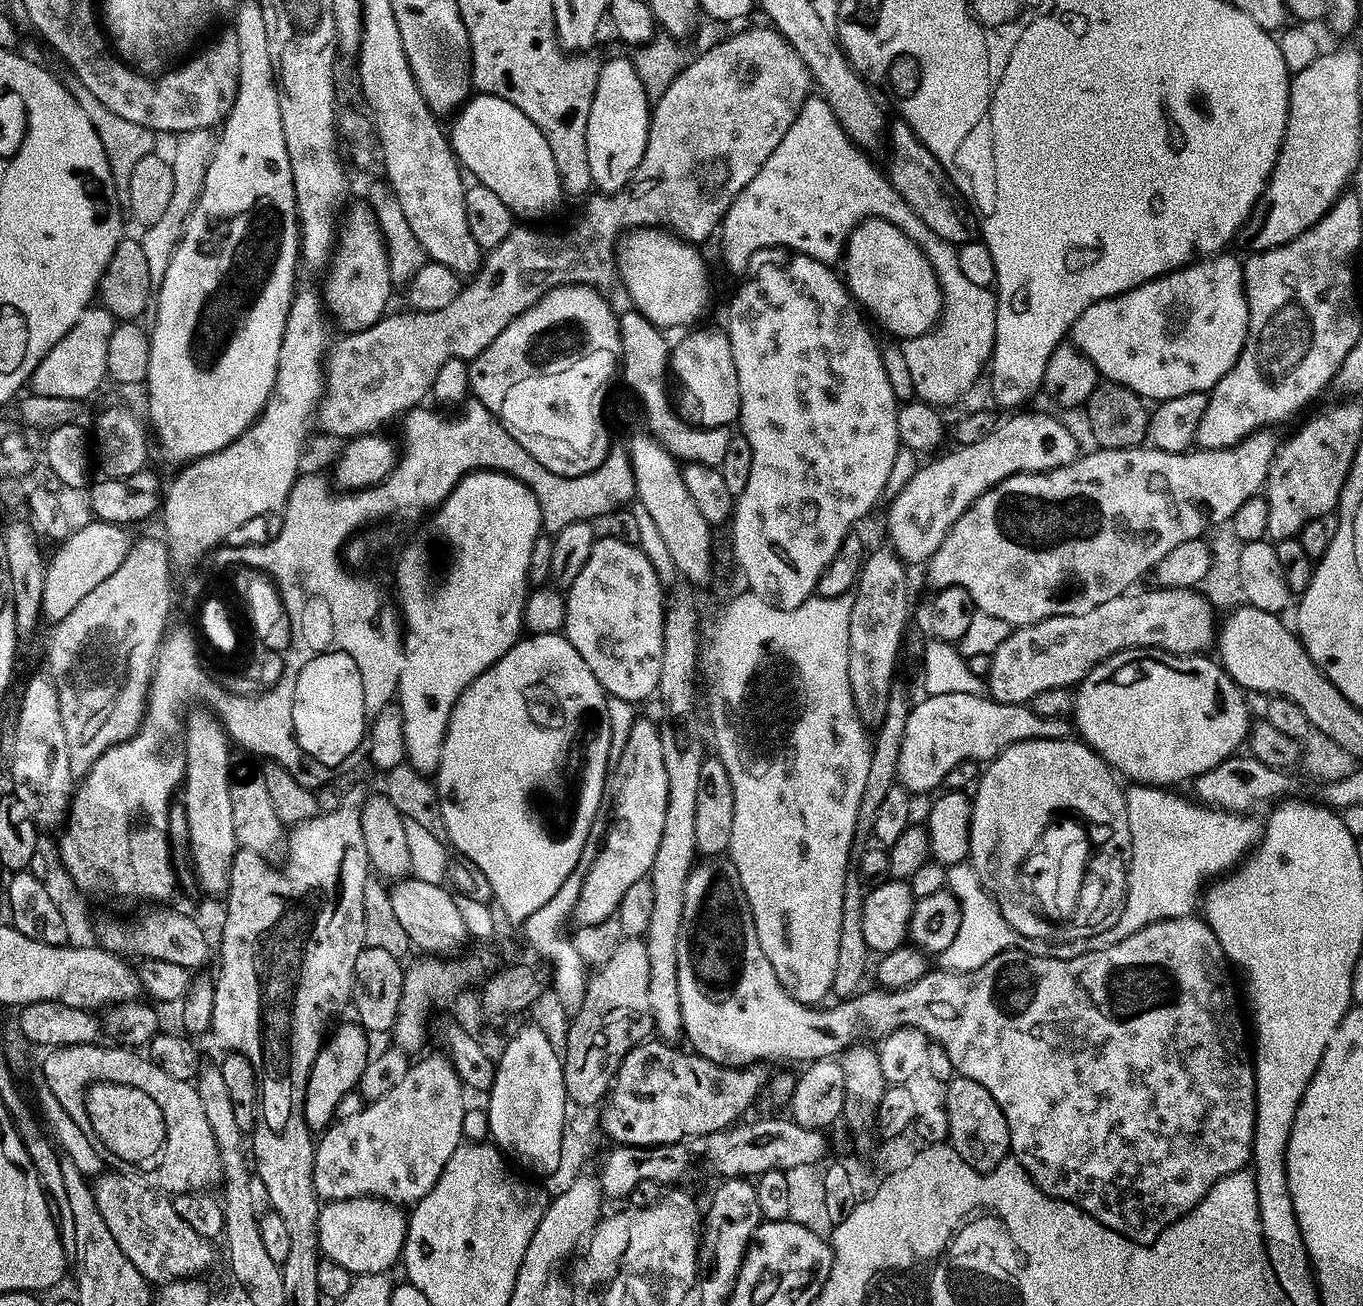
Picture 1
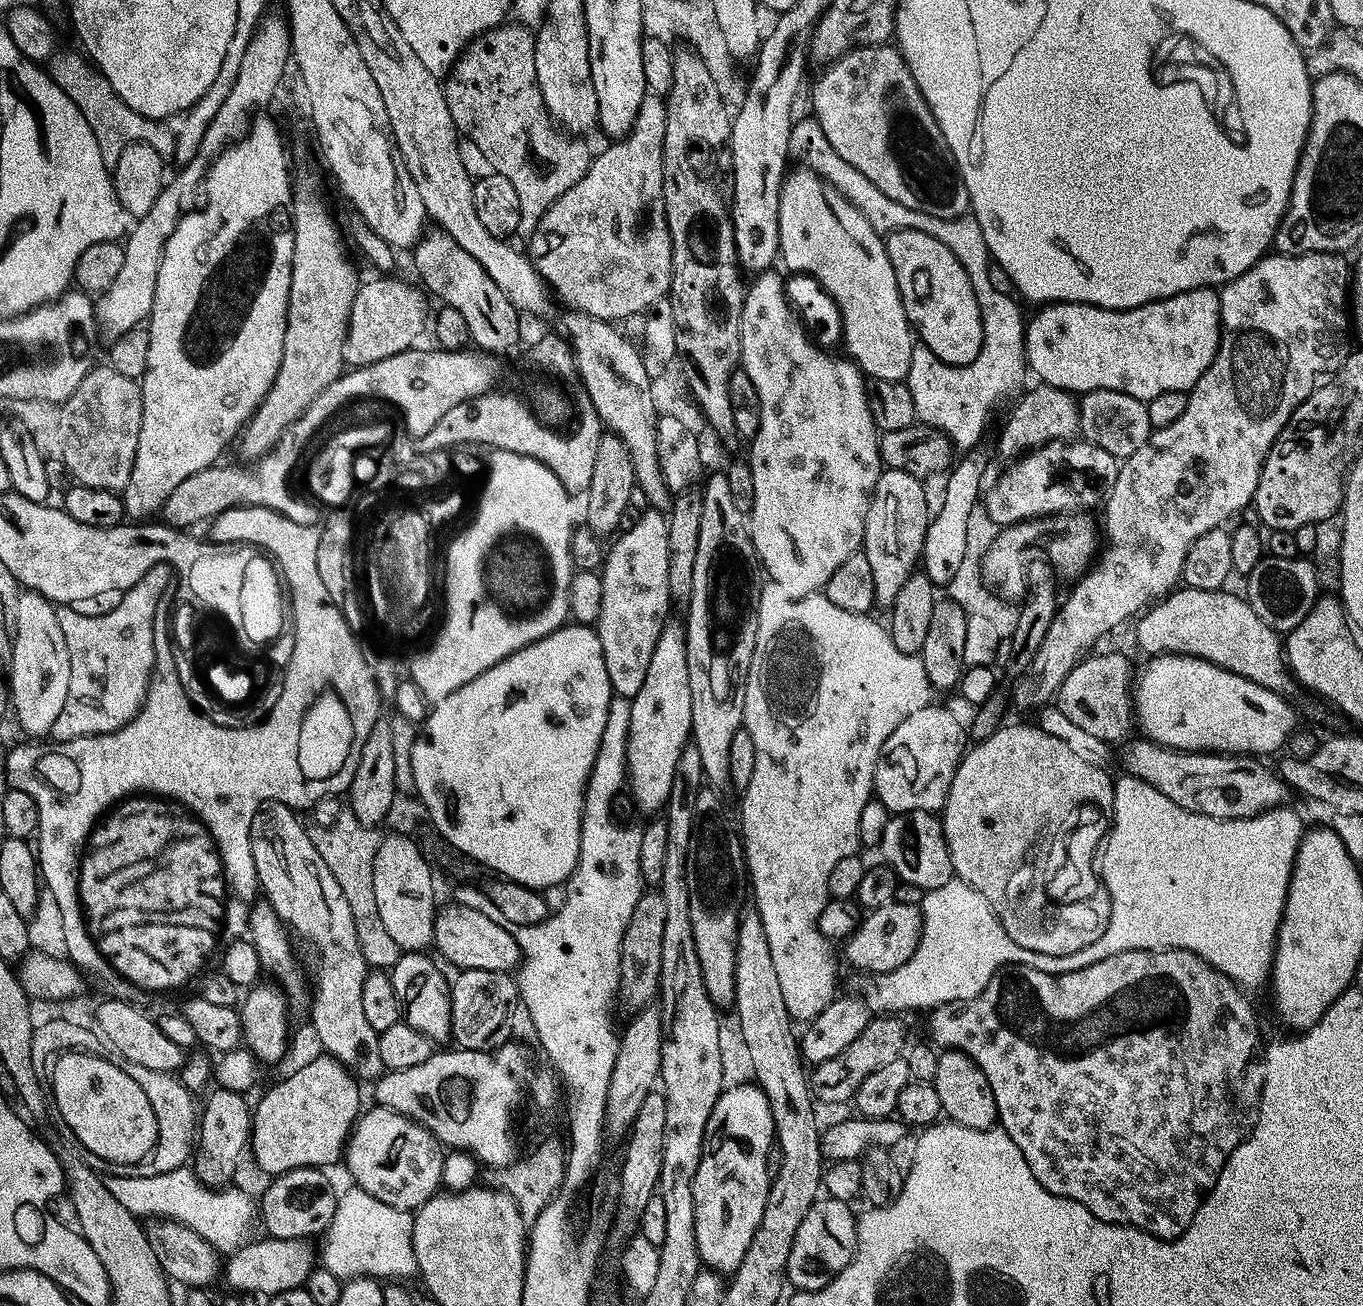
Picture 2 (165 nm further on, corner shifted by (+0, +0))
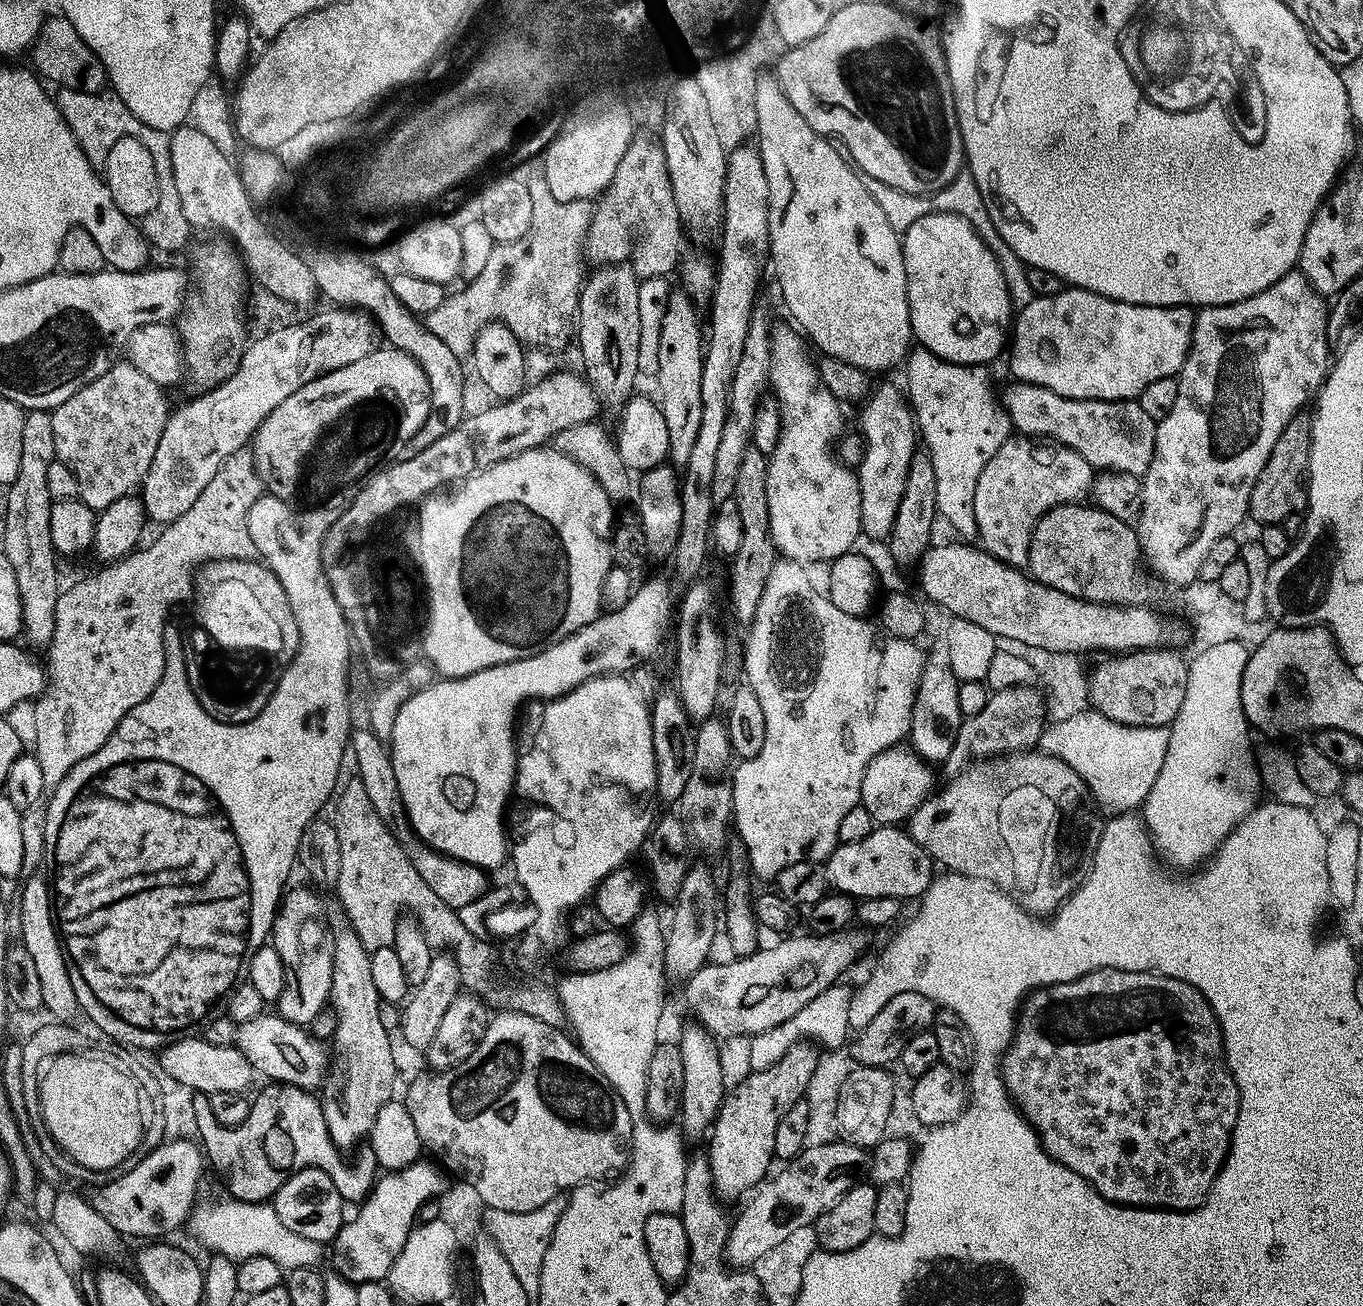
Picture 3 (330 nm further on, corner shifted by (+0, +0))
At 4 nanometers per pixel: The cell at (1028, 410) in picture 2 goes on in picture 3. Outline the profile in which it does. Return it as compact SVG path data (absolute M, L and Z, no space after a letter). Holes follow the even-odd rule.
M1013 434L1009 436L1006 442L1002 442L1002 446L998 446L994 458L990 458L990 462L986 462L982 474L978 474L978 486L974 489L974 518L976 519L976 534L979 543L985 552L989 552L991 556L998 558L1003 564L1009 564L1012 568L1023 569L1028 562L1030 538L1032 537L1033 530L1036 528L1037 522L1040 521L1050 509L1056 508L1059 504L1075 504L1083 501L1085 497L1091 493L1093 479L1094 469L1092 464L1086 462L1086 458L1082 458L1082 454L1078 454L1078 450L1067 448L1065 444L1055 443L1047 438L1033 438L1023 434Z

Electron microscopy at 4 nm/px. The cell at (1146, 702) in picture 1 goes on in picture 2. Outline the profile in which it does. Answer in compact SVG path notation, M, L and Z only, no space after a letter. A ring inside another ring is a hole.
M1162 652L1145 660L1148 661L1144 669L1141 672L1139 669L1134 676L1134 720L1147 739L1163 748L1185 753L1215 750L1221 754L1247 754L1249 757L1264 758L1264 755L1278 749L1281 751L1289 737L1297 731L1292 702L1266 686L1258 686L1258 682L1250 682L1250 678L1242 678L1222 666L1211 664L1209 660L1182 656L1179 652Z

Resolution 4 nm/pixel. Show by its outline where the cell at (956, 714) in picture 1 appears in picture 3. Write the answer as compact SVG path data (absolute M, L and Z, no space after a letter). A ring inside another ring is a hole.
M899 744L879 752L867 764L863 774L861 807L868 810L873 823L880 826L896 826L907 821L914 810L929 799L933 791L934 774L931 770L931 765L911 747Z

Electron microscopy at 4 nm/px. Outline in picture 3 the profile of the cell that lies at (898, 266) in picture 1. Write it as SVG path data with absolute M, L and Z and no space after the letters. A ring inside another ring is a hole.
M931 212L918 218L914 226L902 233L902 243L915 343L933 352L939 360L948 360L951 364L991 365L991 360L1000 351L1005 351L1010 325L1014 320L1014 309L1006 278L990 246L986 246L986 242L977 234L976 228L969 220L953 212Z

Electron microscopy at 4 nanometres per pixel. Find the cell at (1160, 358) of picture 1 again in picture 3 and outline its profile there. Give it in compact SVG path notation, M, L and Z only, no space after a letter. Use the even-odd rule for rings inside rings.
M1068 286L1058 294L1033 296L1028 305L1015 313L1010 328L1008 364L1019 383L1037 384L1046 390L1054 390L1054 394L1062 394L1062 398L1136 400L1150 382L1158 382L1158 378L1179 377L1192 345L1195 321L1193 309L1188 306L1163 308L1127 304L1085 288Z

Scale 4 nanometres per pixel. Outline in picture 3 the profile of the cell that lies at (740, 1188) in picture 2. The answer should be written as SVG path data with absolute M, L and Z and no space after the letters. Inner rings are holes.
M801 1042L786 1050L778 1062L769 1068L758 1068L749 1071L748 1077L725 1095L723 1104L720 1105L719 1112L716 1113L715 1121L710 1129L712 1141L708 1144L706 1155L708 1165L712 1171L712 1186L716 1190L716 1195L721 1198L727 1196L740 1196L751 1193L769 1175L772 1162L774 1163L773 1152L775 1150L775 1127L779 1120L796 1102L805 1099L807 1084L810 1076L814 1073L815 1064L818 1059L818 1052L811 1043Z

